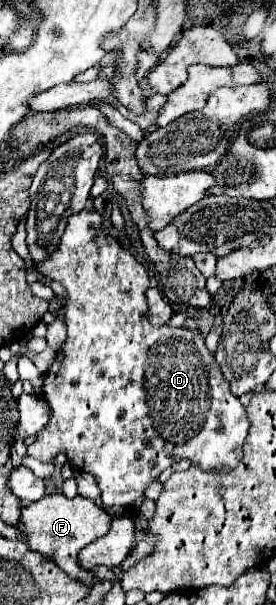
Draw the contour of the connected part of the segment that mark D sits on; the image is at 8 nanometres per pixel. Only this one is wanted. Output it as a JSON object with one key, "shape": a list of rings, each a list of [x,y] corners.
{"shape":[[[82,210],[76,212],[74,216],[70,216],[68,224],[62,236],[62,242],[58,246],[58,250],[52,254],[50,260],[40,262],[40,264],[32,264],[32,270],[50,276],[56,282],[62,282],[64,290],[66,290],[66,304],[64,304],[64,322],[68,328],[68,336],[66,342],[60,348],[60,357],[57,357],[48,370],[48,376],[44,378],[44,394],[42,398],[48,402],[50,406],[50,422],[48,426],[38,434],[36,442],[28,446],[28,456],[40,460],[40,462],[50,462],[60,450],[66,452],[68,462],[72,466],[76,466],[78,470],[90,472],[96,476],[96,482],[102,490],[102,504],[106,510],[116,510],[116,508],[128,508],[136,502],[136,498],[140,498],[146,490],[148,484],[152,484],[154,480],[158,480],[158,476],[162,474],[162,470],[170,468],[174,462],[178,460],[190,460],[194,466],[200,466],[200,470],[204,472],[226,472],[228,468],[234,468],[240,458],[242,458],[242,444],[244,438],[248,434],[248,418],[246,418],[246,410],[240,404],[240,400],[230,392],[230,384],[222,378],[222,372],[214,360],[214,354],[206,350],[204,346],[204,338],[198,332],[190,332],[184,328],[154,328],[148,322],[148,304],[146,304],[146,296],[144,292],[148,290],[148,272],[146,268],[134,260],[134,256],[124,250],[114,236],[106,236],[102,226],[100,226],[100,214],[96,210]]]}

